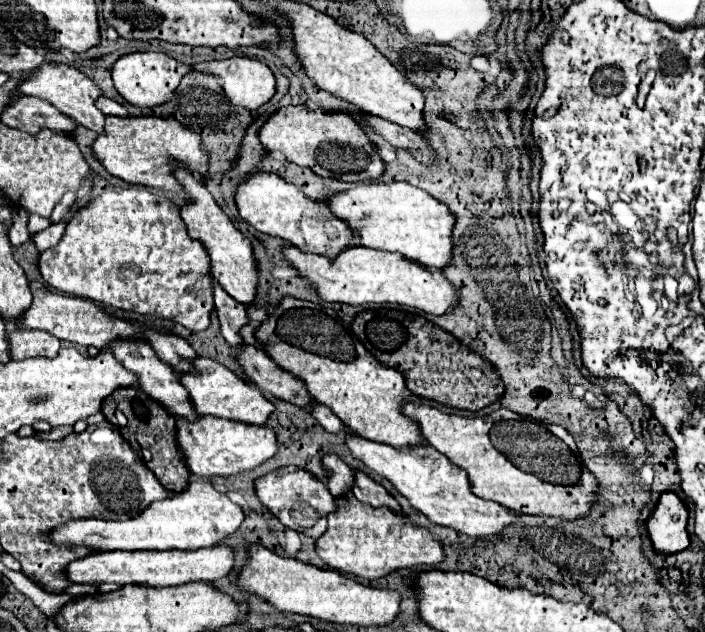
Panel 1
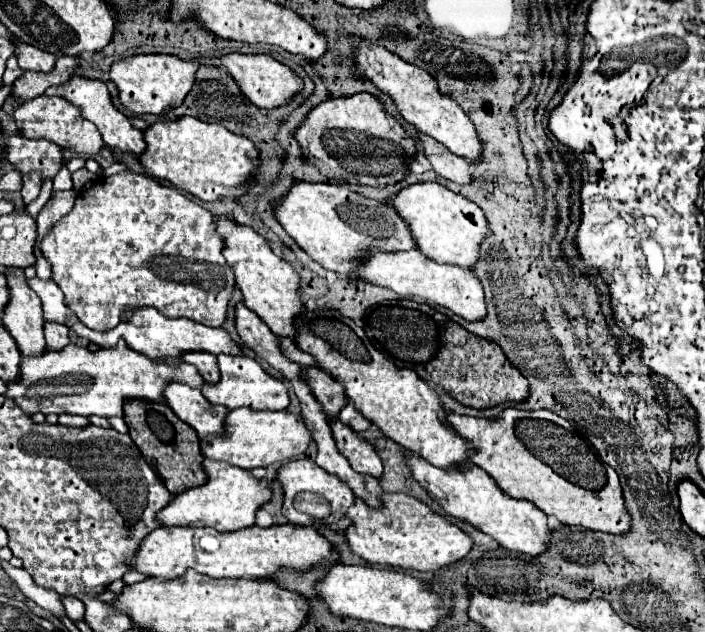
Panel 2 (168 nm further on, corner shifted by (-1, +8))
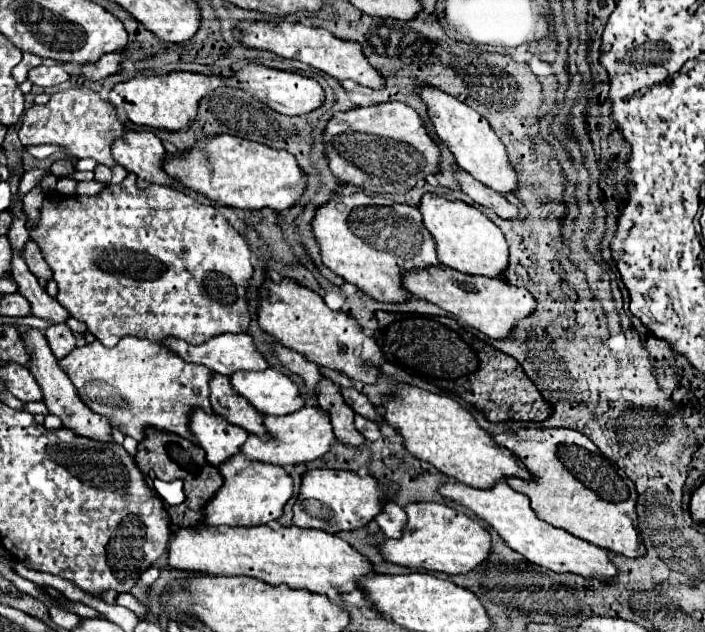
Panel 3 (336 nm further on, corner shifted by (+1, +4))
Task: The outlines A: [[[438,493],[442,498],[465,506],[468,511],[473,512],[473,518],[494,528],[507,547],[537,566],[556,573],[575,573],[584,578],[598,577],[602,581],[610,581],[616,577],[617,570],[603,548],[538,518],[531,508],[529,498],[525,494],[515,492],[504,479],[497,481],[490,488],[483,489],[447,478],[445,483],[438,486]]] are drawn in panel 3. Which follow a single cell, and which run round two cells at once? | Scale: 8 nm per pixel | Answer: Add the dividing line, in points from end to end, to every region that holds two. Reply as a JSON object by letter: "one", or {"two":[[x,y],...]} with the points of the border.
{"A":"one"}

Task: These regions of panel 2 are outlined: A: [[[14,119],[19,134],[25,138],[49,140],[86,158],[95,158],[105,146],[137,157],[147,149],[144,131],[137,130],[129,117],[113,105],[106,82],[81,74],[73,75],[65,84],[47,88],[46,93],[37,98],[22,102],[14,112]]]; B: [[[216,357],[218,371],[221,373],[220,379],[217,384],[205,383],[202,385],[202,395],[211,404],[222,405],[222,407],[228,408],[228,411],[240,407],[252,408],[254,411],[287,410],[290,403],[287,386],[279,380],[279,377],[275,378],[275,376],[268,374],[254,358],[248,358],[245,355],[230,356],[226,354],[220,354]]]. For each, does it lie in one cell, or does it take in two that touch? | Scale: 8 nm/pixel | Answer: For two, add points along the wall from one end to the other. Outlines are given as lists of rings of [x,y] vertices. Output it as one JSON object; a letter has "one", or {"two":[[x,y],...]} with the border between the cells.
{"A":{"two":[[45,95],[61,95],[72,102],[80,110],[81,114],[98,129],[106,145]]},"B":"one"}

